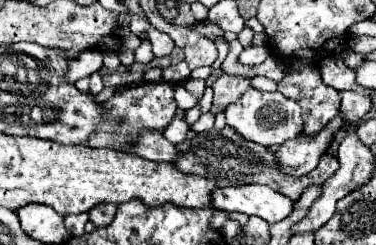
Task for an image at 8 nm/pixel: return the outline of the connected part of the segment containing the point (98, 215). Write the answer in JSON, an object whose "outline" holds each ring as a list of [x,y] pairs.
{"outline":[[[98,204],[94,206],[94,210],[90,210],[90,222],[94,222],[94,226],[108,226],[116,210],[118,210],[118,204]]]}

